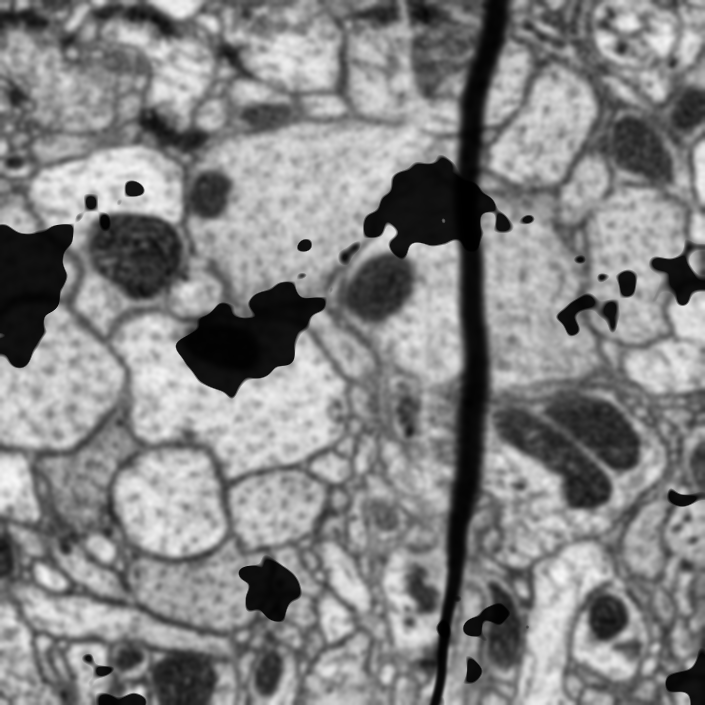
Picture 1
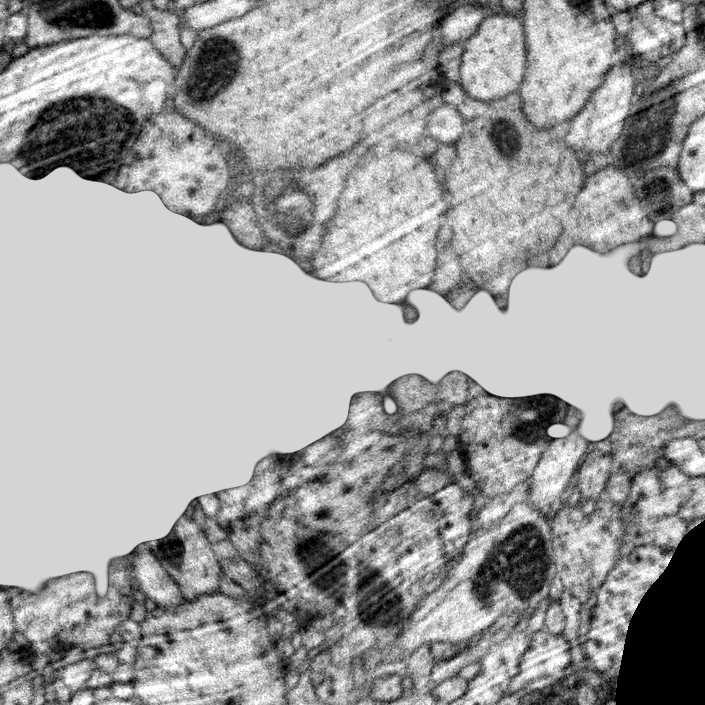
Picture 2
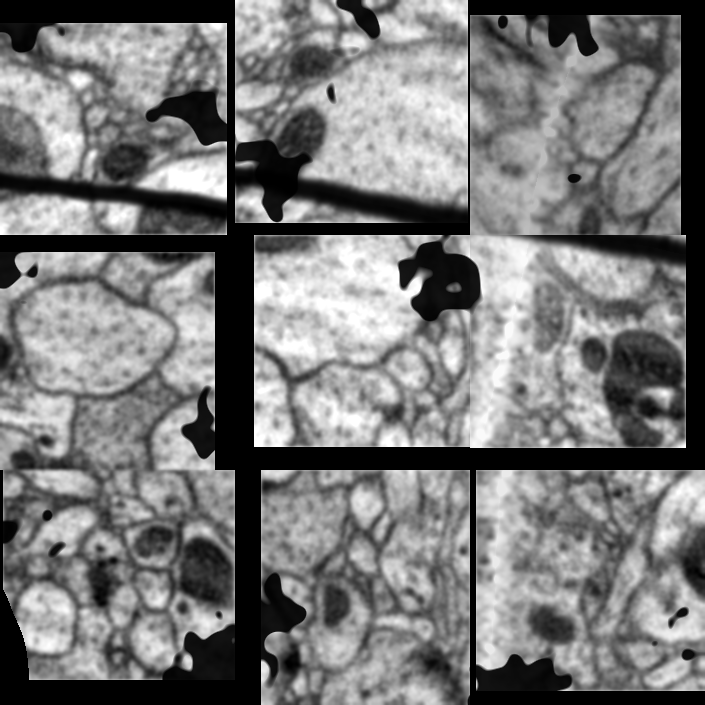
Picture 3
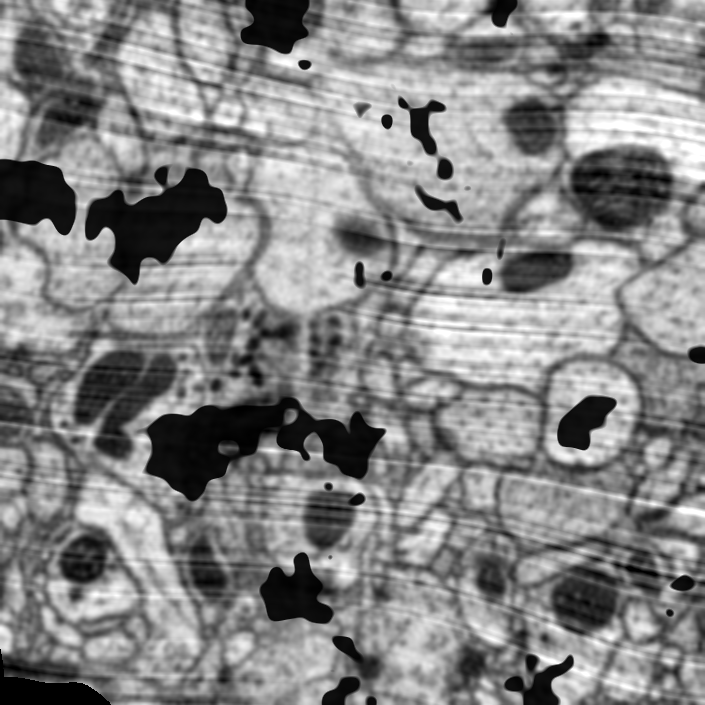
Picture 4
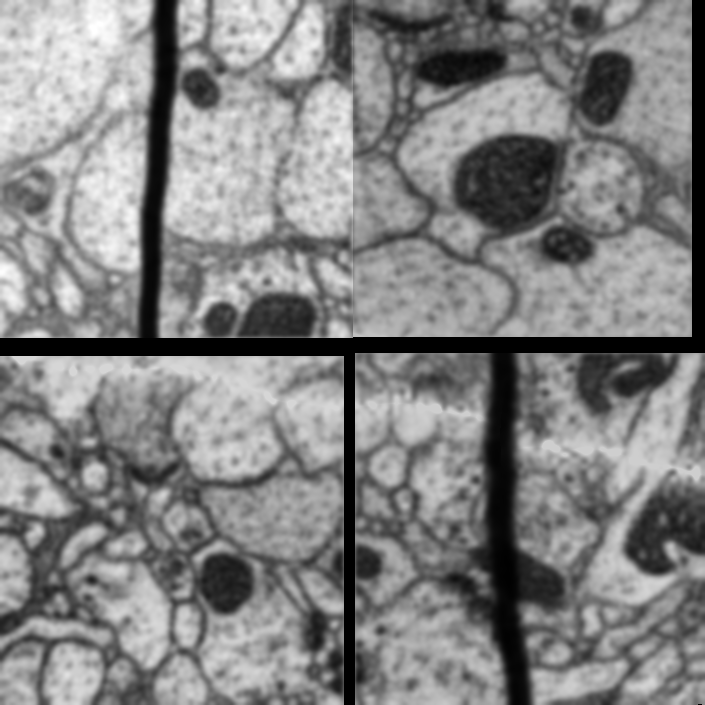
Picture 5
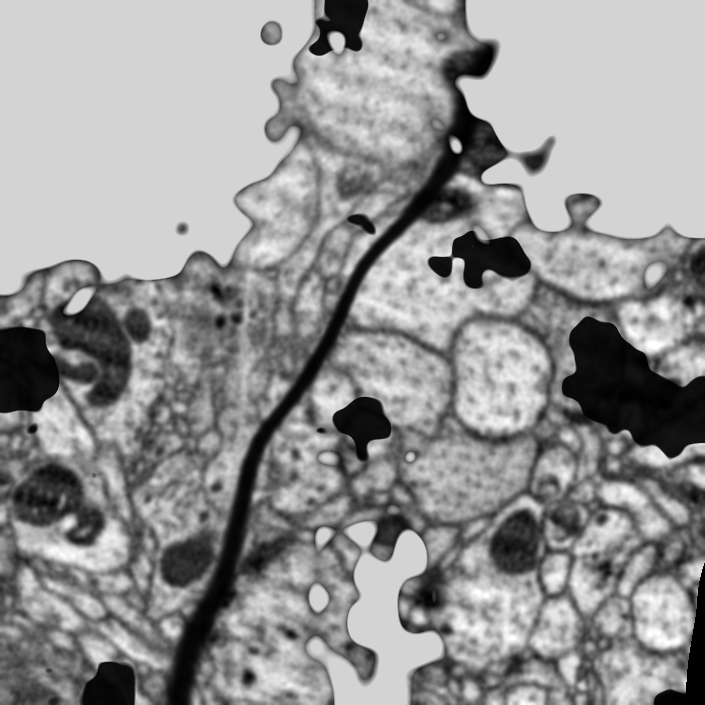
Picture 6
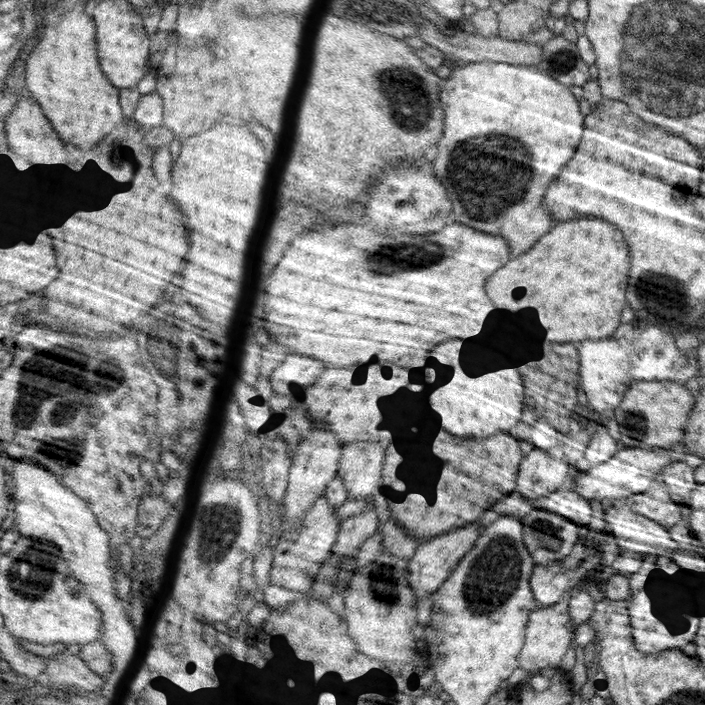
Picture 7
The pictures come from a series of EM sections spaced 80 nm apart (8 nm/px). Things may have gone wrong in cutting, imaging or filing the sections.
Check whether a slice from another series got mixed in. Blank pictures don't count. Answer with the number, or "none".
none

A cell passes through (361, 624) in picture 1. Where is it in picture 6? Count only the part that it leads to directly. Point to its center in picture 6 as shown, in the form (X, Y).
(334, 395)

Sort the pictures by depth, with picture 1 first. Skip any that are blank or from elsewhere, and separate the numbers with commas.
1, 4, 7, 3, 6, 5, 2

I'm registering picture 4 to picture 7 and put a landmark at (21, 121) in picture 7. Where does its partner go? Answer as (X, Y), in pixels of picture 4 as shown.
(106, 100)

